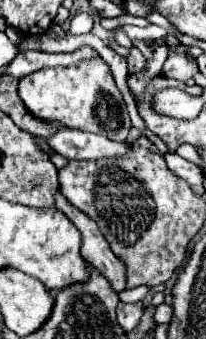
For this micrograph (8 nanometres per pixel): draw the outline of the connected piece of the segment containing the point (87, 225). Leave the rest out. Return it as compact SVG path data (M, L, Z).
M59 193L59 197L55 197L55 201L57 201L57 209L63 211L83 235L81 255L85 259L89 259L109 279L109 283L113 285L115 291L123 291L125 289L125 265L121 263L119 257L113 255L113 251L107 245L97 223L93 219L89 219L85 213L81 213L79 209L75 209L67 199L63 199L61 193Z

